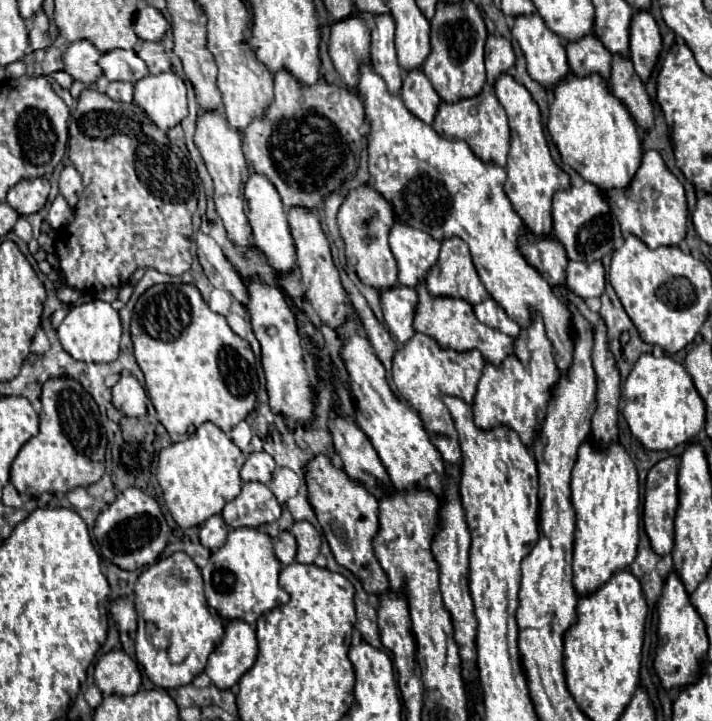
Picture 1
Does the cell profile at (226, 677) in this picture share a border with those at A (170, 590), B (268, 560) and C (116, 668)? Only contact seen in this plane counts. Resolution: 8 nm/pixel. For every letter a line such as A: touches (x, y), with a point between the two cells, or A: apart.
A: touches (216, 647)
B: touches (241, 620)
C: apart

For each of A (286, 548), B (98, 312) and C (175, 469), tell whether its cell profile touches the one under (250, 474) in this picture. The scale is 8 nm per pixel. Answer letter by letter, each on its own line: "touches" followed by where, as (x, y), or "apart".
A: apart
B: apart
C: touches (240, 470)

